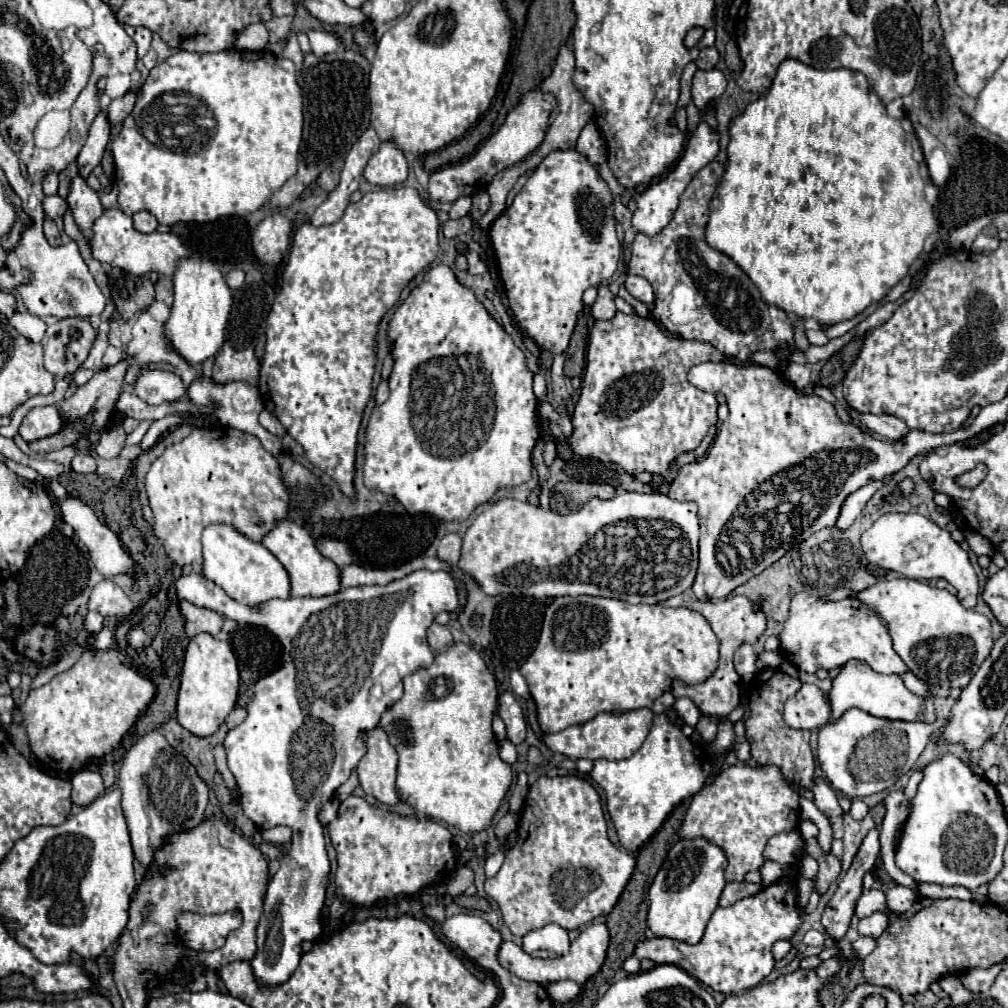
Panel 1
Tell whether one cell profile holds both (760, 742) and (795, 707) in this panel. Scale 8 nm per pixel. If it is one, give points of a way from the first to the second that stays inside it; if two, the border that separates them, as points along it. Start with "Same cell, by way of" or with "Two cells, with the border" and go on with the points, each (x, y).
Two cells, with the border (802, 685), (797, 693), (785, 703), (784, 720), (791, 729), (809, 730), (811, 732)

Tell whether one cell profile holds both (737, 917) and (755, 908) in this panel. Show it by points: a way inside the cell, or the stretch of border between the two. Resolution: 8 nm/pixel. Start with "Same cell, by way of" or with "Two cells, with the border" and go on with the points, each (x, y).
Same cell, by way of (749, 921)

